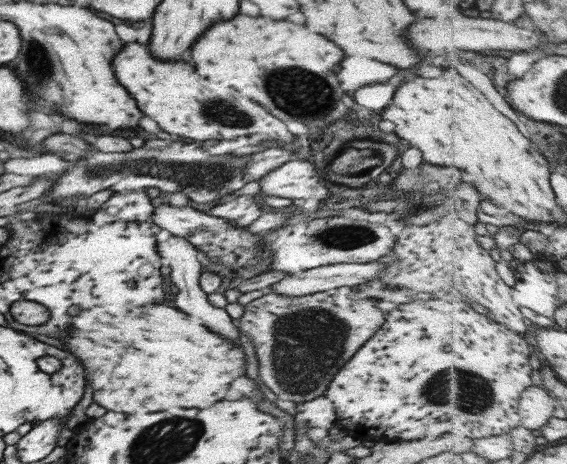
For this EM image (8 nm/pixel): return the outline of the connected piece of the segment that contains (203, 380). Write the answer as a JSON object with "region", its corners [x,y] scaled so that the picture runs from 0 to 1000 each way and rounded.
{"region":[[[257,657],[247,666],[233,666],[219,679],[190,683],[190,705],[176,709],[187,731],[155,731],[155,713],[127,713],[123,731],[113,739],[148,778],[152,817],[162,825],[162,860],[176,877],[198,890],[222,894],[257,894],[289,886],[289,894],[303,894],[303,877],[346,877],[360,881],[392,864],[406,825],[430,808],[430,761],[409,735],[377,722],[363,705],[339,700],[332,679],[293,662],[293,657]]]}

